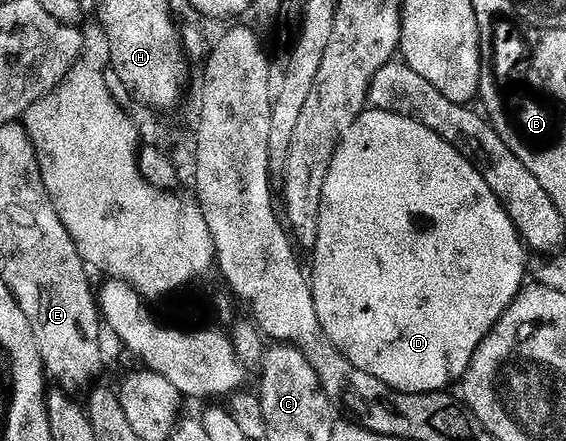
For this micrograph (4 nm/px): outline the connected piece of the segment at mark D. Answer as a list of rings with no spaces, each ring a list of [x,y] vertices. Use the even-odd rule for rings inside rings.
[[[365,109],[363,114],[358,116],[358,120],[354,120],[354,124],[344,134],[343,140],[338,144],[338,148],[334,152],[334,160],[330,164],[330,168],[326,172],[326,184],[322,188],[322,204],[320,205],[320,215],[318,216],[318,240],[316,241],[315,250],[311,251],[312,270],[310,268],[310,281],[312,284],[312,295],[314,296],[314,308],[318,312],[318,320],[322,324],[322,328],[326,332],[326,336],[330,336],[330,340],[334,340],[334,344],[340,349],[350,360],[350,364],[354,364],[354,368],[362,368],[362,372],[370,372],[370,376],[374,376],[378,380],[382,380],[382,384],[386,384],[390,388],[394,388],[403,394],[434,394],[444,392],[449,389],[451,382],[459,383],[464,377],[466,368],[470,364],[470,360],[474,356],[474,352],[482,344],[484,337],[494,328],[494,324],[498,324],[498,320],[508,311],[510,304],[518,297],[521,290],[526,285],[526,275],[529,273],[530,266],[526,261],[524,263],[524,254],[526,255],[526,247],[520,241],[520,234],[514,228],[514,224],[510,220],[510,216],[506,212],[506,208],[498,200],[498,196],[494,196],[494,192],[490,188],[490,184],[486,184],[486,180],[473,166],[469,158],[459,154],[456,149],[446,140],[442,140],[442,136],[438,136],[434,132],[430,132],[430,128],[426,128],[422,124],[418,124],[414,120],[410,120],[401,114],[391,114],[385,110]]]

